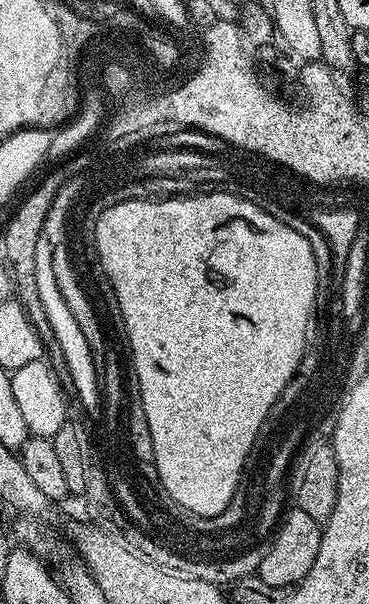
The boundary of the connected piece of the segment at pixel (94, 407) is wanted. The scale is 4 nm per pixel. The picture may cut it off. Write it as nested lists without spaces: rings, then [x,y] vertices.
[[[47,239],[39,240],[36,250],[36,290],[33,295],[36,297],[36,304],[38,300],[37,307],[46,319],[45,327],[50,328],[51,334],[54,335],[53,347],[57,348],[60,354],[64,354],[65,375],[70,375],[70,384],[74,387],[83,410],[97,413],[100,408],[100,385],[96,366],[92,362],[92,350],[88,350],[88,341],[84,339],[80,326],[76,326],[76,318],[72,318],[72,310],[68,310],[68,302],[64,302],[64,294],[60,294],[60,286],[56,286],[56,274],[52,274]]]

